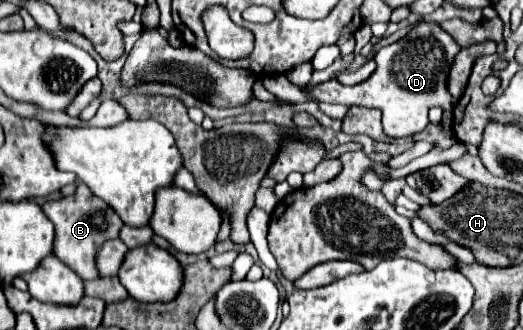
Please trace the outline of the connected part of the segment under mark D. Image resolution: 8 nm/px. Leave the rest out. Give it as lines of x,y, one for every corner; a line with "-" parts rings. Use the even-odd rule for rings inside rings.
424,22
408,32
406,38
388,44
378,50
374,60
378,62
372,76
356,86
344,86
336,78
322,82
312,90
316,102
346,104
346,106
370,106
382,110
384,132
392,138
406,138
422,132
428,126
428,110
432,106
442,106
450,110
454,106
448,94
448,72
460,44
436,22

